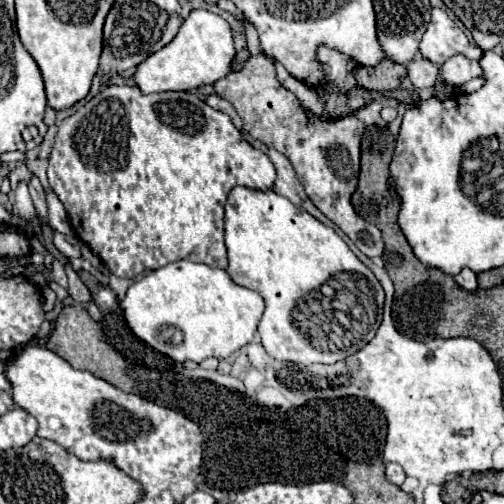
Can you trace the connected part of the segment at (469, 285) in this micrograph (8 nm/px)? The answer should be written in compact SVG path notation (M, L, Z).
M464 268L460 274L456 274L454 276L454 280L462 286L462 288L466 288L466 290L476 290L478 288L478 282L476 282L476 274L470 270L470 268Z

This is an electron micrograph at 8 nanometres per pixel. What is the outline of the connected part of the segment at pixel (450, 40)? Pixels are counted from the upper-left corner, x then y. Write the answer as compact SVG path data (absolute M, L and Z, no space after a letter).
M440 8L432 10L432 22L422 36L420 52L424 58L428 58L434 64L442 64L454 54L466 54L476 60L480 60L482 56L480 48L470 46L466 34Z

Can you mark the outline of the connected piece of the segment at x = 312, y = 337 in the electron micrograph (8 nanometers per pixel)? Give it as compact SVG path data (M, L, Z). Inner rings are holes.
M236 186L230 194L228 194L228 202L226 202L226 218L224 218L224 224L226 224L226 248L228 248L228 274L232 276L232 280L240 286L246 286L250 290L256 290L264 302L266 302L266 310L264 310L264 316L260 320L260 326L258 326L258 332L260 332L260 338L262 338L262 346L266 348L266 352L276 358L276 360L282 360L282 362L292 362L292 364L316 364L316 362L322 362L322 364L334 364L338 360L344 360L346 356L350 354L356 354L358 350L362 350L374 336L376 336L376 330L378 326L382 324L382 310L384 310L384 288L380 286L378 278L374 276L374 272L364 266L356 254L348 248L348 244L326 224L322 224L320 220L316 220L314 216L310 216L306 210L294 206L288 198L276 194L274 190L266 190L266 192L260 192L260 190L252 190L252 188L244 188L244 186Z

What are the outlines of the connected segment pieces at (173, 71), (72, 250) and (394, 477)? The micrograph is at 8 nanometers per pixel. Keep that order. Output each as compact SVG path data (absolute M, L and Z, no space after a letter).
M192 10L190 16L180 26L180 32L176 34L176 38L170 44L166 44L160 52L154 52L152 56L148 56L148 60L144 60L144 64L138 64L138 68L134 72L134 82L142 94L164 92L164 90L190 92L190 90L196 90L196 88L206 86L206 84L214 84L220 78L224 78L230 72L230 64L232 64L234 54L236 52L234 52L234 42L232 42L232 30L230 30L228 22L214 12Z
M54 232L54 246L66 258L78 258L81 256L80 240L74 238L74 236L65 236L62 233Z
M386 464L386 478L388 478L392 484L402 486L406 474L404 474L404 470L402 470L400 464Z

